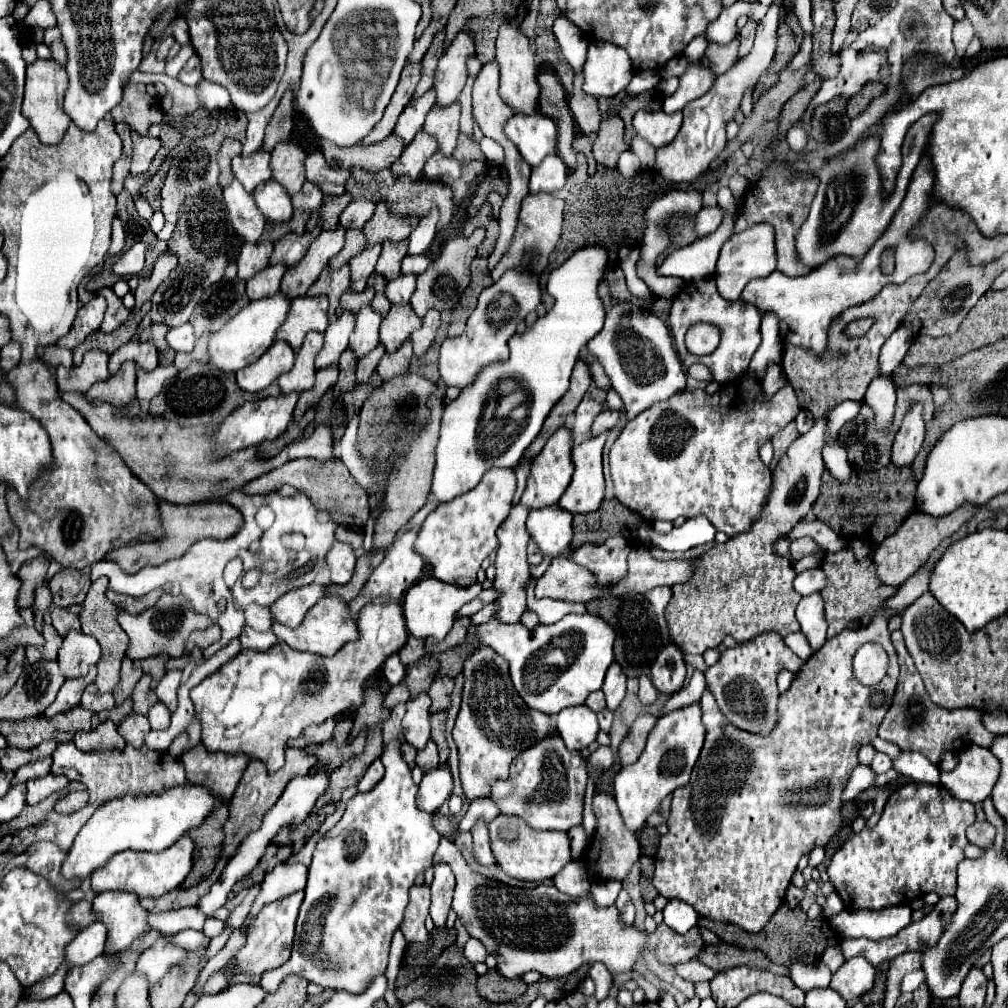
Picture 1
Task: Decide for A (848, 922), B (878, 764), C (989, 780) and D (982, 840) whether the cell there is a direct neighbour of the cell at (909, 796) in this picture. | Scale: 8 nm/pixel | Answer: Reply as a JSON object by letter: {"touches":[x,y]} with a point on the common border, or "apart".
{"A":{"touches":[878,909]},"B":"apart","C":{"touches":[956,796]},"D":{"touches":[965,832]}}

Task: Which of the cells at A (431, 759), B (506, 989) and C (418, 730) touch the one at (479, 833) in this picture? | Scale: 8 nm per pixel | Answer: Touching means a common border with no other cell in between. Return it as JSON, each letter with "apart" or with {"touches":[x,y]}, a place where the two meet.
{"A":"apart","B":"apart","C":"apart"}

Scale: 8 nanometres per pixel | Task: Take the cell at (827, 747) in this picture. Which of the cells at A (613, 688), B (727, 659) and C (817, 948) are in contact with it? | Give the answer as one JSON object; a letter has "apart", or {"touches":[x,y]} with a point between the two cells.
{"A":"apart","B":{"touches":[738,726]},"C":{"touches":[754,932]}}

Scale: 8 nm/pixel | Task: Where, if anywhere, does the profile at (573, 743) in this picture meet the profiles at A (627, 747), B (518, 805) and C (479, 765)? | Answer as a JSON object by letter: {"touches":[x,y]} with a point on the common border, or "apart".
{"A":"apart","B":{"touches":[564,742]},"C":{"touches":[554,722]}}

